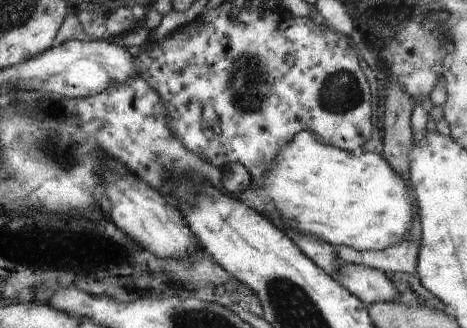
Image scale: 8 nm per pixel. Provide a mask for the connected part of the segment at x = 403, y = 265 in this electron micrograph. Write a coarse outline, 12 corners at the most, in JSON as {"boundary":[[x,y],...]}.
{"boundary":[[412,239],[381,250],[334,247],[342,263],[414,273],[419,245]]}

